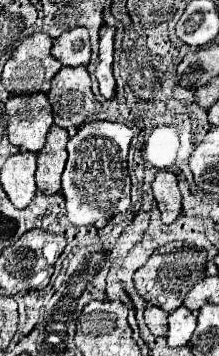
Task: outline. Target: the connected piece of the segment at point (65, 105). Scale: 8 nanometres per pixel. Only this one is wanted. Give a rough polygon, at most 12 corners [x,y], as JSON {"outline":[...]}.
{"outline":[[62,67],[48,99],[54,123],[82,127],[98,109],[86,67]]}

